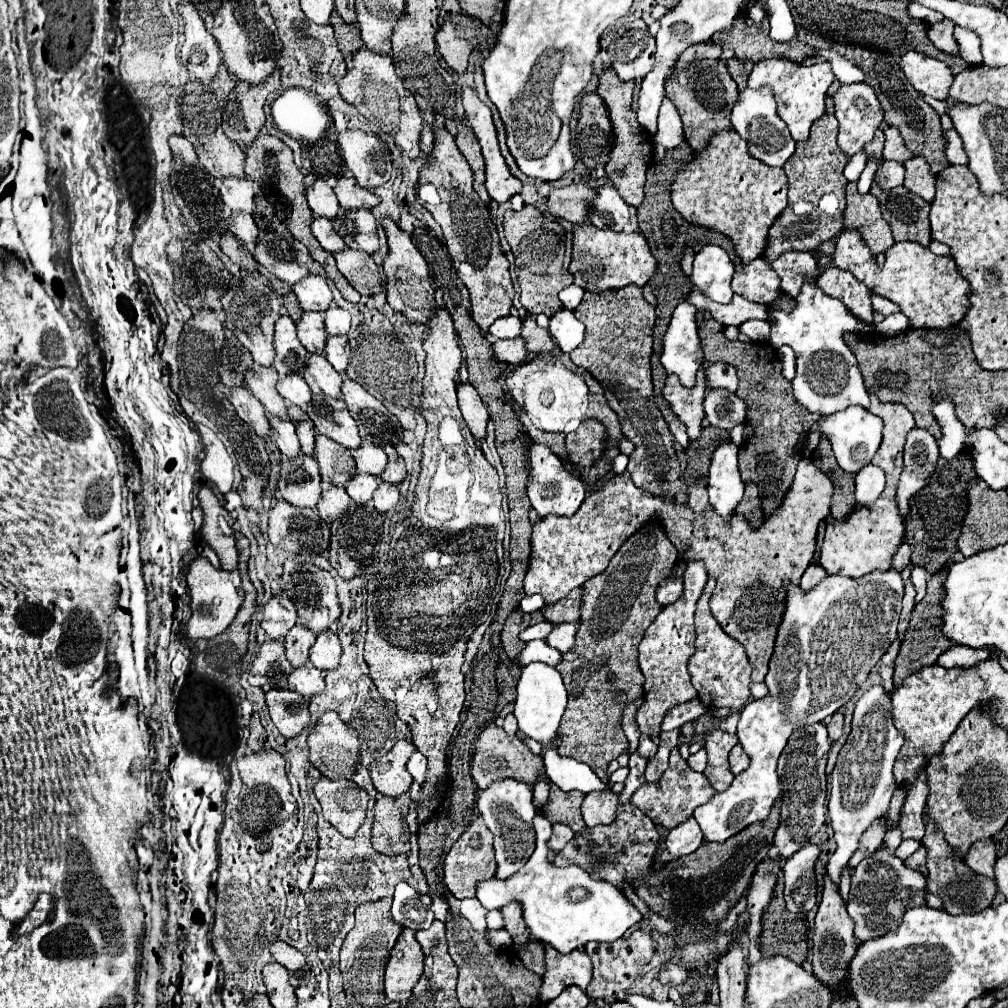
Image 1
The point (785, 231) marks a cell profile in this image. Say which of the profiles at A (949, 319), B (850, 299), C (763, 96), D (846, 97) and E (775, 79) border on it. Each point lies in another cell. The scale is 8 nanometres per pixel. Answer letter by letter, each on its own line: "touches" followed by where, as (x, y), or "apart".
A: touches (838, 234)
B: apart
C: touches (791, 156)
D: touches (837, 136)
E: touches (810, 128)

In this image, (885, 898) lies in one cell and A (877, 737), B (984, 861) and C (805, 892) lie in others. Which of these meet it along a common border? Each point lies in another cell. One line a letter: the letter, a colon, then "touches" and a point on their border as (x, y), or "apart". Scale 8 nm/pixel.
A: touches (890, 801)
B: apart
C: apart

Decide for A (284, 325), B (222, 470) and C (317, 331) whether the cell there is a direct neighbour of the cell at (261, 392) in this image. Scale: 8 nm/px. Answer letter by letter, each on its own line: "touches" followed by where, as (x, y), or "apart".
A: touches (276, 370)
B: apart
C: apart

